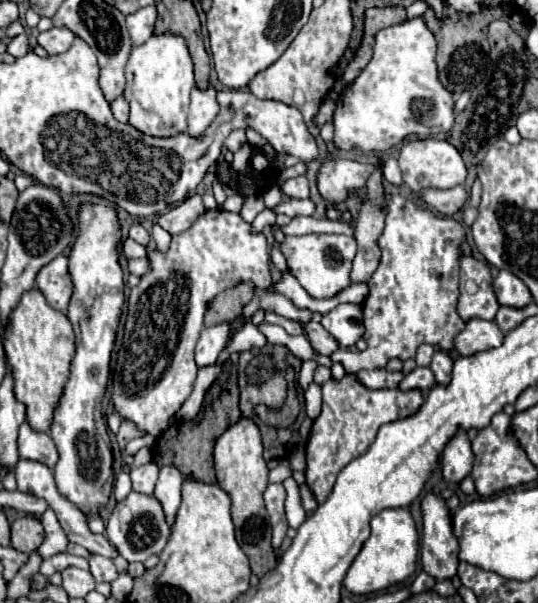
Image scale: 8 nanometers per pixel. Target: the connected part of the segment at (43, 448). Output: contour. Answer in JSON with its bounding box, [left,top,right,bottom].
[19,422,59,468]

